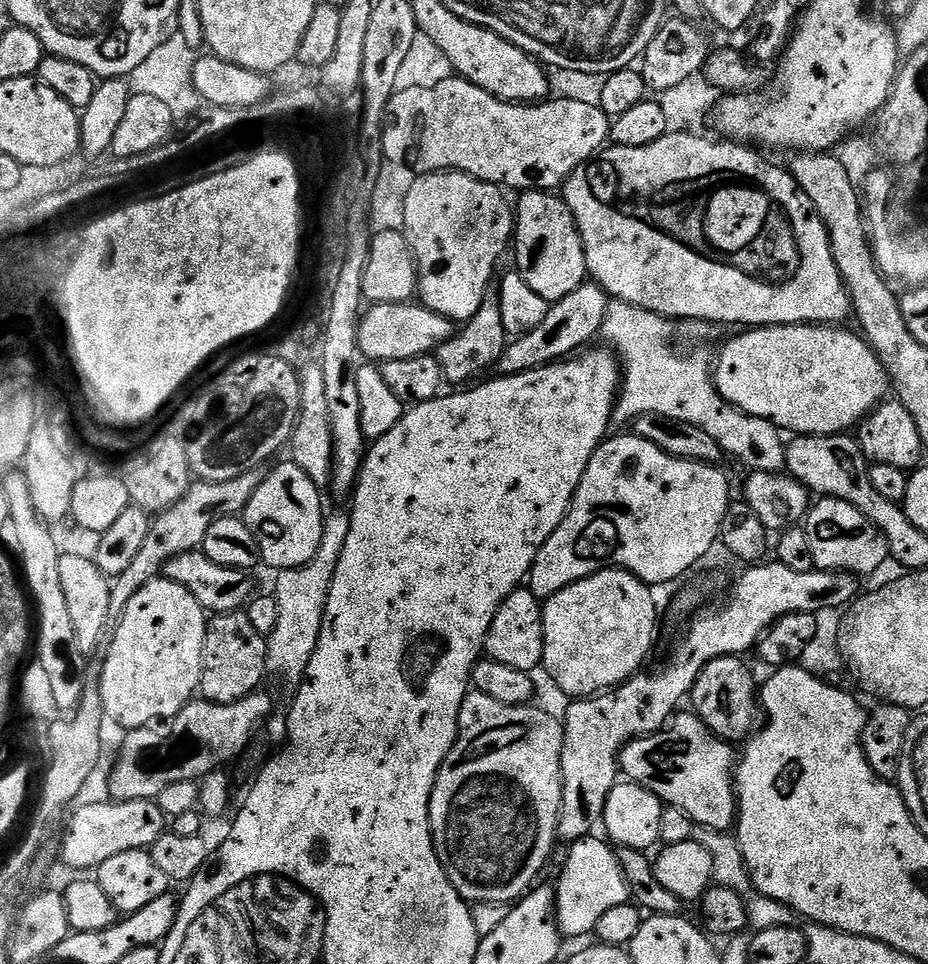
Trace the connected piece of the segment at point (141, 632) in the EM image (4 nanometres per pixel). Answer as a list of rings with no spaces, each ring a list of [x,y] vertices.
[[[163,578],[149,580],[146,586],[142,586],[142,590],[138,590],[138,594],[134,594],[134,598],[130,598],[130,602],[126,606],[124,612],[119,613],[116,624],[116,633],[112,636],[112,645],[108,648],[108,661],[104,664],[104,669],[100,672],[100,680],[98,679],[98,687],[100,689],[100,697],[102,698],[102,706],[104,707],[105,717],[109,721],[112,720],[116,724],[121,724],[124,730],[133,728],[143,728],[151,726],[157,722],[167,722],[180,713],[185,708],[189,700],[197,695],[200,686],[200,671],[202,670],[202,642],[204,635],[208,629],[208,620],[203,606],[194,598],[194,594],[190,594],[190,590],[186,590],[186,586],[178,586],[178,582],[170,582]]]

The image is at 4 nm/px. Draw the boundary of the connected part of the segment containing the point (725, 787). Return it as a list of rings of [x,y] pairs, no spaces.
[[[680,710],[658,732],[648,736],[637,736],[620,752],[618,768],[624,772],[631,783],[650,790],[657,798],[663,800],[670,808],[682,810],[692,820],[693,825],[713,828],[716,832],[724,832],[733,827],[736,822],[738,801],[734,789],[734,752],[733,745],[727,740],[721,740],[691,711]]]

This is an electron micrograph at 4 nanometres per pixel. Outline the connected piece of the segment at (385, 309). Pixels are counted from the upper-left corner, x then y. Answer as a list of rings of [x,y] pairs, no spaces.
[[[419,302],[407,304],[372,304],[360,316],[356,325],[356,347],[368,362],[383,362],[398,358],[418,358],[435,353],[442,342],[455,336],[458,328],[442,314],[431,312]]]

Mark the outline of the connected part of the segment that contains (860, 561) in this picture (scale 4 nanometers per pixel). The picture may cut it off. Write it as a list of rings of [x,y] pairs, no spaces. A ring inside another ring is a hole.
[[[820,498],[809,507],[802,521],[806,542],[815,567],[831,572],[876,572],[889,559],[888,545],[880,531],[869,522],[850,502]],[[817,503],[817,504],[816,504]]]

